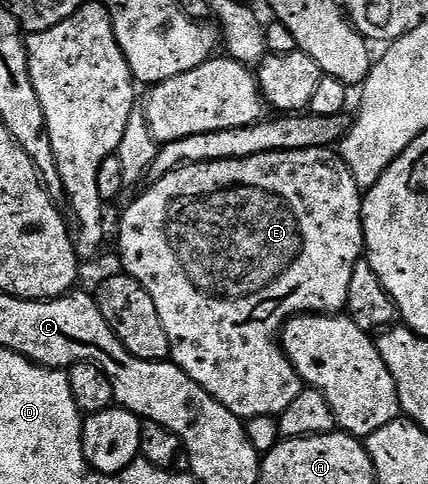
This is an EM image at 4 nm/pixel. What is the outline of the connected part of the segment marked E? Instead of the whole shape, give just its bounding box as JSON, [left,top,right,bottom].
[120,147,364,421]

